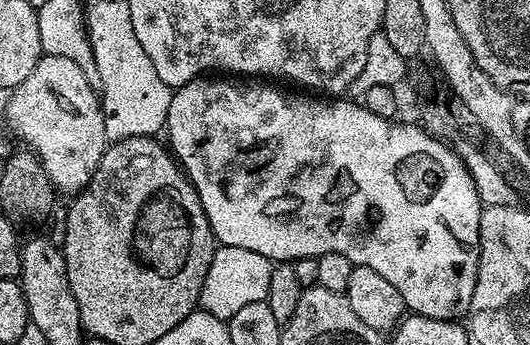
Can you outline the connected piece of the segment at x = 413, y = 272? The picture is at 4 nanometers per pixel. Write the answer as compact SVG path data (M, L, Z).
M211 75L197 77L172 92L165 137L171 140L170 152L181 166L187 180L195 186L195 194L198 195L205 211L205 219L219 245L245 247L249 251L257 251L257 255L265 255L272 263L293 263L302 257L318 258L326 253L345 255L345 259L349 259L352 265L373 267L377 275L389 279L389 283L393 283L393 287L401 291L403 304L412 314L429 319L455 321L470 310L473 287L479 270L479 220L484 206L479 203L479 196L467 169L463 166L463 161L449 145L442 145L439 142L442 140L426 128L418 129L415 125L402 125L399 119L373 115L373 111L369 111L355 99L324 99L319 95L302 97L299 93L286 93L285 90L278 89L275 86L278 84L275 83L250 85L247 82L250 80L247 79L214 81L213 78Z

